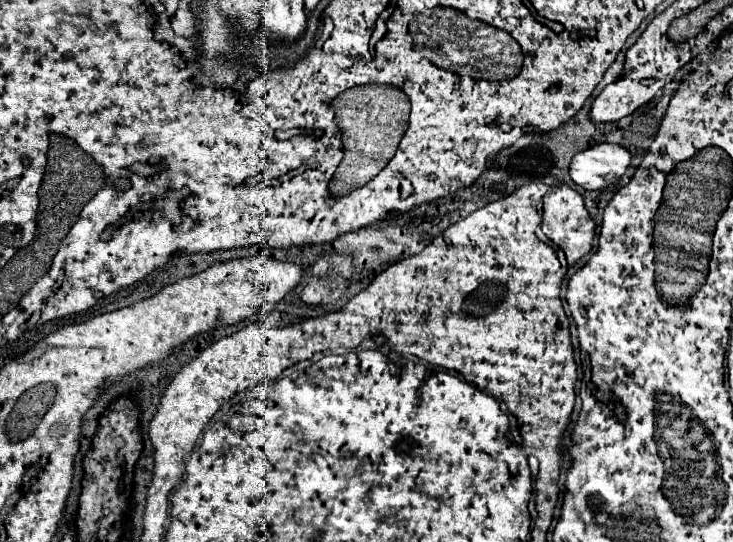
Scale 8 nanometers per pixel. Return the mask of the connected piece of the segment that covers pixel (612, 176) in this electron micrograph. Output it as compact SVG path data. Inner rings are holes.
M600 143L576 153L568 171L576 185L588 191L596 191L618 181L628 169L630 159L632 157L624 147Z

